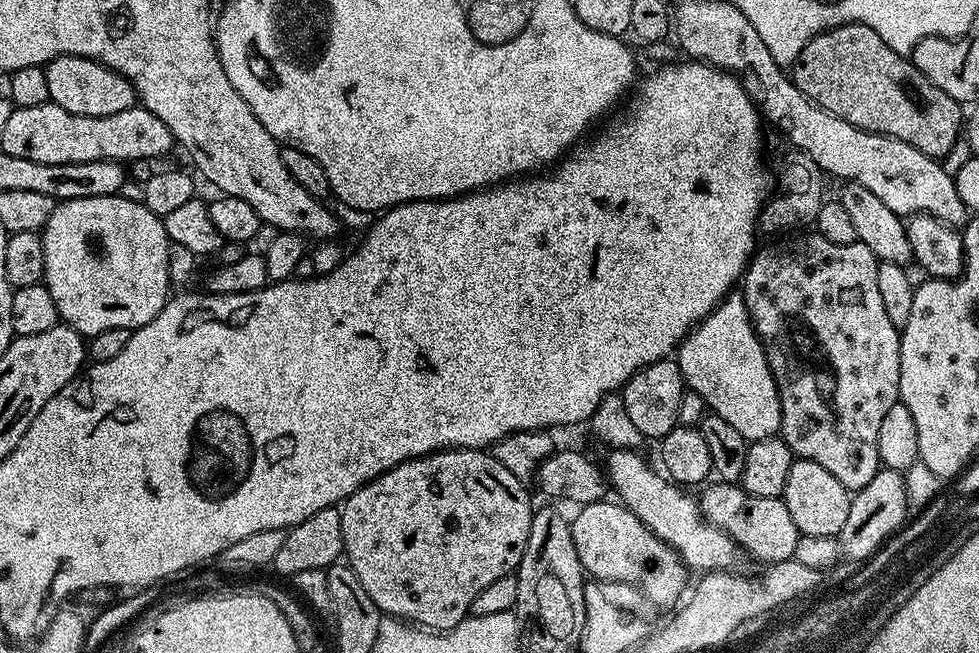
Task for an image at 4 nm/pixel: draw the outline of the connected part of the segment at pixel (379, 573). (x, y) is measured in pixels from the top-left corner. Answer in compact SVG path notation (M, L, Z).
M445 448L443 452L431 452L429 456L419 456L413 460L402 462L398 466L394 466L388 472L383 472L378 478L374 478L368 484L363 484L353 496L349 496L340 508L340 517L342 518L342 538L344 539L344 556L348 567L354 570L354 574L358 574L358 582L362 582L362 587L366 590L366 594L370 594L370 598L374 598L374 606L378 606L381 613L388 618L403 618L408 622L415 622L417 625L423 626L428 630L447 630L458 626L464 620L464 617L472 611L472 603L474 597L480 591L486 590L486 586L490 586L490 582L498 582L498 578L503 576L511 576L519 568L522 562L522 554L526 550L526 542L530 538L530 526L532 525L532 517L534 515L534 507L532 508L532 500L528 497L525 481L514 478L514 474L510 474L510 470L506 470L506 466L502 466L502 462L498 462L487 451L477 450L474 448Z

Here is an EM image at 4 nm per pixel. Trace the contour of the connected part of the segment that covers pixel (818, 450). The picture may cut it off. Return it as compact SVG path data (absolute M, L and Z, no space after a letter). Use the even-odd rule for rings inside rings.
M796 234L793 240L784 240L781 244L768 244L759 249L753 255L752 259L748 261L748 268L745 270L742 277L742 299L745 306L748 307L748 313L752 316L752 324L756 327L756 333L758 338L762 342L764 347L764 353L768 359L768 365L770 370L774 374L774 382L778 386L778 398L780 399L780 405L782 406L782 422L780 423L779 435L786 442L786 446L790 446L793 457L809 460L810 462L818 462L818 466L826 466L826 470L830 470L830 474L834 474L834 478L838 478L838 482L842 482L842 486L849 490L855 490L866 486L866 482L870 482L870 478L874 478L874 474L880 471L882 465L880 463L880 455L878 454L878 430L882 427L882 418L886 418L886 410L890 410L890 406L894 406L900 399L900 334L901 329L894 326L894 322L890 322L890 317L886 315L886 310L882 303L882 297L880 297L878 291L878 261L876 256L867 248L865 244L839 244L838 242L830 242L819 234L811 234L812 236L798 236L802 234Z

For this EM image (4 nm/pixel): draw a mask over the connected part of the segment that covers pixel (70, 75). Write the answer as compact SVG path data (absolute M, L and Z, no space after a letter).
M60 56L46 65L44 73L51 103L62 106L62 110L70 110L70 114L106 118L106 114L118 114L121 110L137 107L138 97L132 83L96 60L85 56Z

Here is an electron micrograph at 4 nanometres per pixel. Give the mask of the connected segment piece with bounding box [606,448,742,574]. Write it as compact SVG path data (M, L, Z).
M617 448L609 451L608 466L606 465L606 479L610 485L611 491L616 491L619 503L628 508L642 523L648 527L658 538L662 538L662 542L666 542L670 547L680 555L680 559L684 561L684 567L689 570L695 570L697 573L705 572L723 572L725 570L735 569L735 564L742 557L742 549L721 528L716 528L713 524L709 524L700 512L700 505L697 497L687 496L685 489L679 484L672 483L667 475L655 472L646 461L640 457L641 453L636 450L627 448Z

